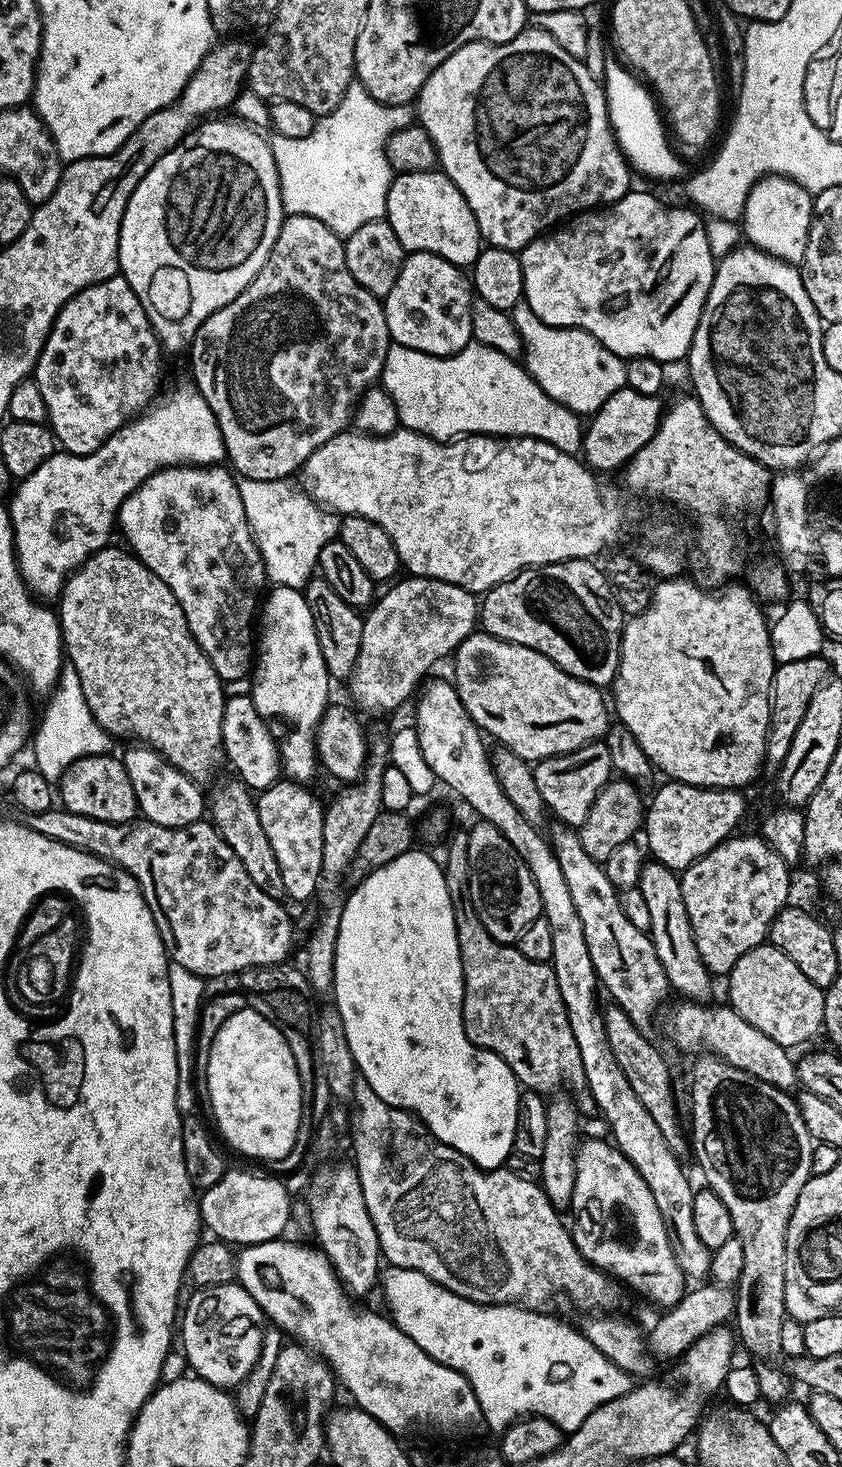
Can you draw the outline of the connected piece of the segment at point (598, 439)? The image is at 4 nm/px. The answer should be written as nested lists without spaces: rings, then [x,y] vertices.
[[[622,387],[604,402],[591,417],[583,433],[582,454],[595,471],[621,469],[632,456],[654,436],[663,420],[664,405],[658,396],[644,395],[630,387]]]

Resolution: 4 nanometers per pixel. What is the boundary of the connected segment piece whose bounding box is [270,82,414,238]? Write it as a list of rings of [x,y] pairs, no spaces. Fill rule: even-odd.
[[[359,82],[346,90],[342,102],[328,115],[317,119],[314,130],[306,138],[286,138],[273,135],[270,143],[280,179],[280,197],[289,216],[318,218],[334,235],[346,238],[371,220],[379,220],[386,213],[388,191],[394,173],[388,161],[388,140],[398,130],[409,127],[414,120],[412,104],[383,104],[378,102]]]

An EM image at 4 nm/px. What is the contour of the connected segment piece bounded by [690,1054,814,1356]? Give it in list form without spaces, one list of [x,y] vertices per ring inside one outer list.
[[[704,1054],[697,1060],[700,1061],[692,1068],[690,1140],[693,1145],[696,1143],[696,1156],[704,1171],[703,1183],[726,1202],[726,1210],[730,1210],[734,1222],[734,1235],[742,1242],[744,1251],[742,1278],[734,1288],[737,1300],[734,1328],[743,1347],[745,1344],[754,1355],[777,1355],[782,1342],[782,1326],[789,1319],[786,1310],[786,1230],[798,1194],[802,1194],[802,1186],[806,1186],[813,1175],[814,1141],[806,1130],[806,1122],[802,1122],[799,1103],[789,1093],[730,1066],[718,1056]]]

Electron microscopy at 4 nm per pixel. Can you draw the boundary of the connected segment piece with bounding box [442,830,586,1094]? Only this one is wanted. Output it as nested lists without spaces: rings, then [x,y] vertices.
[[[461,830],[452,836],[448,844],[448,861],[442,864],[446,878],[446,890],[450,890],[450,902],[454,910],[454,922],[458,934],[460,957],[464,967],[464,1029],[472,1044],[488,1052],[498,1054],[510,1066],[517,1081],[525,1089],[548,1094],[551,1088],[560,1088],[563,1084],[572,1083],[576,1092],[583,1093],[586,1088],[582,1054],[578,1054],[578,1042],[574,1042],[574,1030],[566,1018],[566,1006],[562,1002],[562,990],[558,990],[558,978],[554,978],[551,963],[530,962],[510,944],[499,944],[482,926],[480,915],[472,905],[468,895],[470,890],[470,858],[468,857],[468,834]]]

